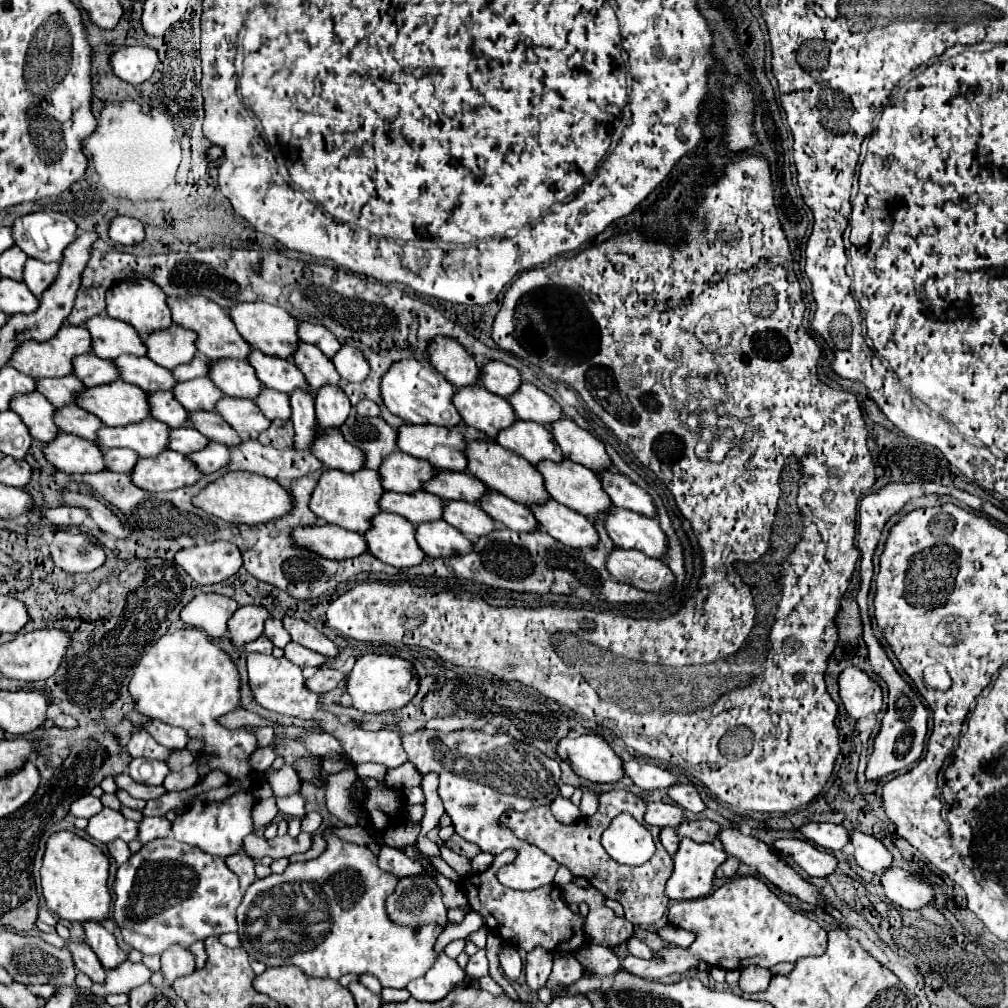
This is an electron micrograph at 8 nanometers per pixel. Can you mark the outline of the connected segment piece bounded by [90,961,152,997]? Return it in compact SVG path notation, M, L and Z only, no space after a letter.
M124 961L124 965L108 971L106 983L94 983L90 989L91 994L104 997L108 994L130 993L134 987L140 987L148 983L150 971L144 963L130 963Z

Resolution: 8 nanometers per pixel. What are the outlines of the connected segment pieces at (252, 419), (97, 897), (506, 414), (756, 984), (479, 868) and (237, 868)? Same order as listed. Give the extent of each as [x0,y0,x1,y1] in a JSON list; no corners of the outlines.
[[216,397,270,435],[40,831,110,923],[452,385,518,439],[738,965,772,993],[472,853,492,873],[226,853,256,889]]

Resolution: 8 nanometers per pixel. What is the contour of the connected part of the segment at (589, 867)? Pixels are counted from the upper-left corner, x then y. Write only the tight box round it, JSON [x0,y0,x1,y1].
[500,791,672,925]

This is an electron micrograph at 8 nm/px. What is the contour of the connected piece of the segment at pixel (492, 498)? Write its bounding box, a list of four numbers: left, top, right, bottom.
[480,491,540,533]

